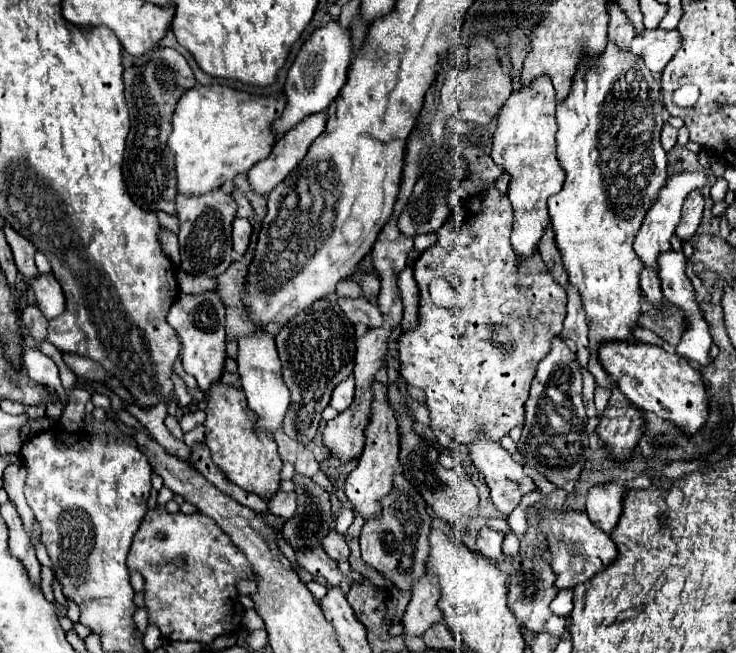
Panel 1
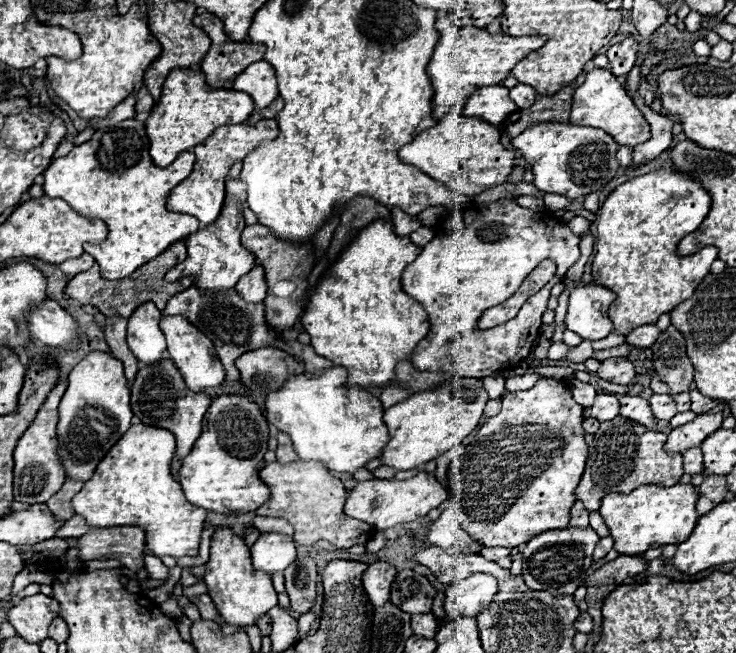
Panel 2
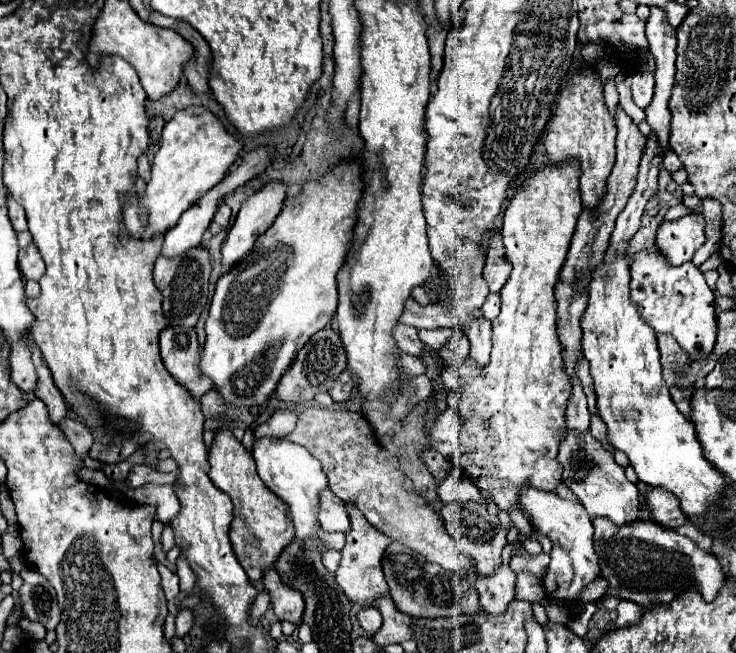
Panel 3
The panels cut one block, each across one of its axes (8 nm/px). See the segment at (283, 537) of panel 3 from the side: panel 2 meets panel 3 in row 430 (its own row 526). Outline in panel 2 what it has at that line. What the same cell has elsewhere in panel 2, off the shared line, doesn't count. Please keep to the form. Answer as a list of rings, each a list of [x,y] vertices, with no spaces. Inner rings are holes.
[[[218,526],[216,532],[212,534],[210,560],[206,562],[204,582],[208,586],[208,594],[212,596],[220,616],[228,624],[250,626],[256,622],[256,618],[260,618],[272,606],[278,604],[278,596],[272,586],[272,576],[254,570],[250,560],[250,550],[244,538],[234,534],[230,526]]]

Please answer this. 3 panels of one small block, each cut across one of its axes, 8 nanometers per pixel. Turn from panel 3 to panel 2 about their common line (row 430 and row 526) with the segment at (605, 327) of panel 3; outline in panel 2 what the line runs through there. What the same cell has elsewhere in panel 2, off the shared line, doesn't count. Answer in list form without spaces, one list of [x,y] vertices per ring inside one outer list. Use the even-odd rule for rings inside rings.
[[[644,484],[630,494],[606,494],[598,512],[604,518],[604,524],[610,528],[610,534],[614,538],[614,550],[626,556],[638,556],[656,546],[684,542],[692,534],[700,518],[700,514],[696,512],[696,498],[698,492],[692,484],[676,484],[666,488],[656,484]]]

